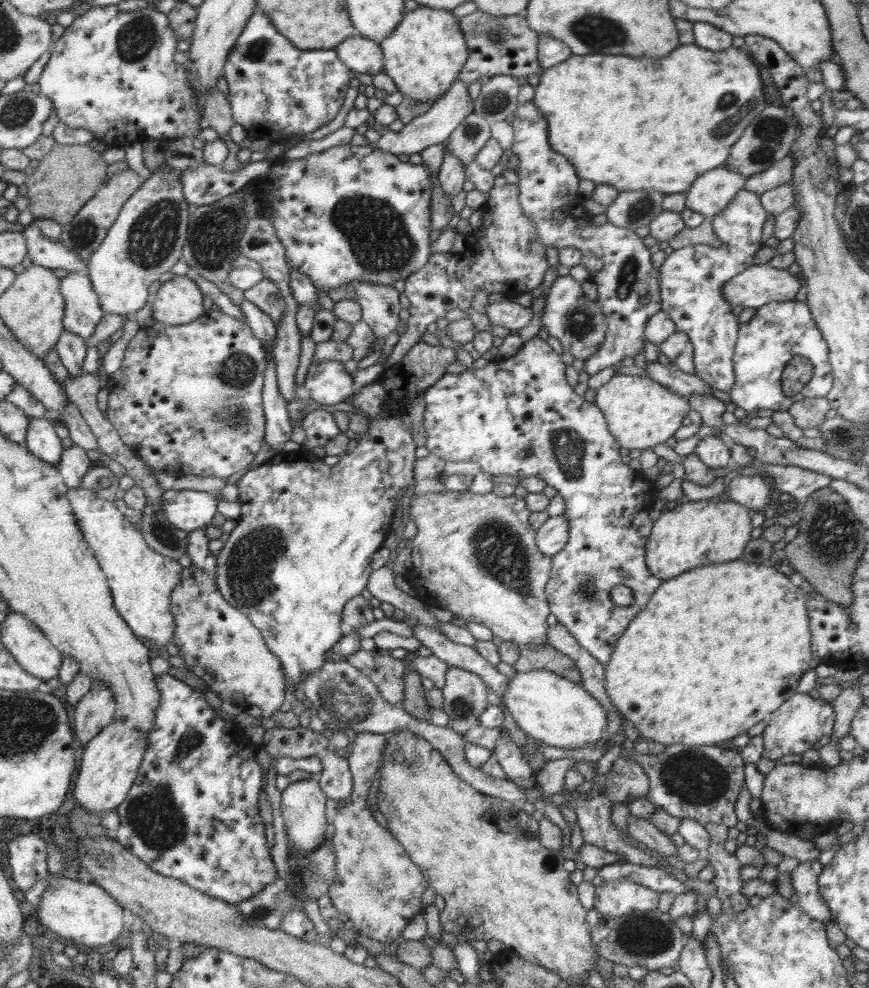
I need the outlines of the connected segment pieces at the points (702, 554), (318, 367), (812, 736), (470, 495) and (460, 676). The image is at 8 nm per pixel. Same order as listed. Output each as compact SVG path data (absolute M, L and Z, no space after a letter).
M722 497L686 501L666 513L656 514L644 546L648 570L656 577L668 580L699 566L740 559L751 539L752 516L748 507L724 502Z
M336 360L310 364L303 386L309 392L313 405L320 403L328 406L346 402L356 389L352 374Z
M796 693L787 702L784 702L778 710L769 715L770 721L761 733L763 738L762 757L772 761L778 761L786 755L802 755L814 744L818 743L822 736L832 735L836 713L833 704L819 698L814 699L809 694Z
M413 488L408 489L406 494L404 519L411 520L413 524L416 524L417 533L411 541L412 566L407 570L404 577L415 590L415 596L424 602L425 605L450 610L456 617L464 619L467 622L484 624L492 631L492 634L497 641L512 641L518 646L547 644L548 625L546 619L551 612L545 594L547 582L550 580L552 560L551 557L542 554L542 552L538 550L535 539L537 531L531 527L529 521L531 510L526 506L525 498L517 497L515 495L501 497L500 495L494 494L493 491L485 494L476 494L468 490L444 491L440 493L425 492L416 495Z
M450 667L445 676L443 693L443 709L449 716L448 727L459 735L466 734L471 728L480 726L480 716L488 709L488 690L483 680L462 668Z

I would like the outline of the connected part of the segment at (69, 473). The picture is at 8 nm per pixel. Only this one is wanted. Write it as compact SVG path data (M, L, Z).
M74 444L68 449L64 448L56 468L60 471L64 484L68 488L78 488L82 484L82 478L94 465L94 462L88 457L87 451Z

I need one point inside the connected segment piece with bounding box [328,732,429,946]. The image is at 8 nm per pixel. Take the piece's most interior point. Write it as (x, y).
(378, 886)

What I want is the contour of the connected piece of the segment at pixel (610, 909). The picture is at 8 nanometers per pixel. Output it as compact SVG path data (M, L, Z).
M620 877L602 881L595 887L594 909L606 919L632 911L649 912L659 906L660 893L640 883Z

